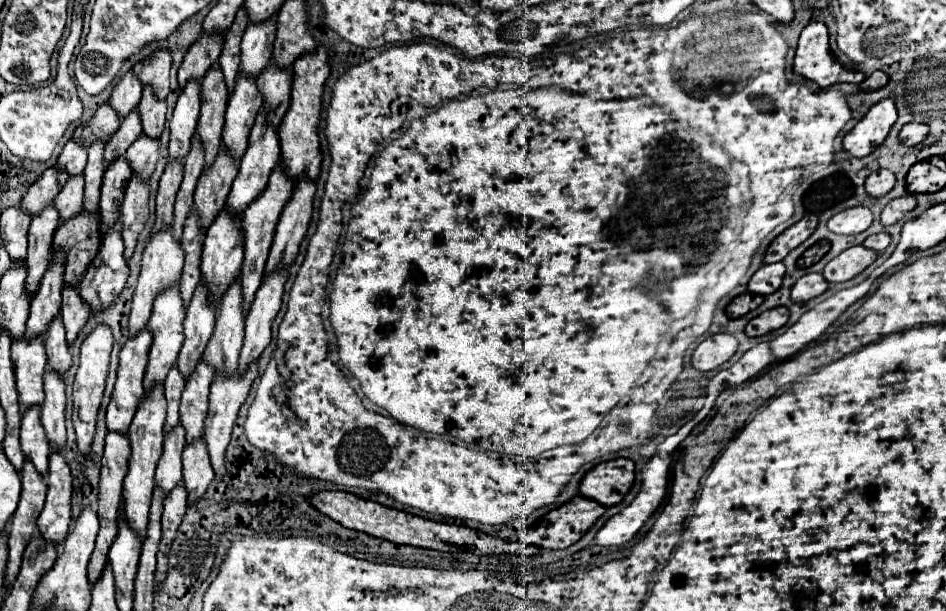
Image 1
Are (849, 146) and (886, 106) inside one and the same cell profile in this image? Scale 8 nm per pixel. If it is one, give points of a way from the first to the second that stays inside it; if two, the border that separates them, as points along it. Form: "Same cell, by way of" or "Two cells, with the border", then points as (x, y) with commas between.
Same cell, by way of (870, 129), (879, 121)

